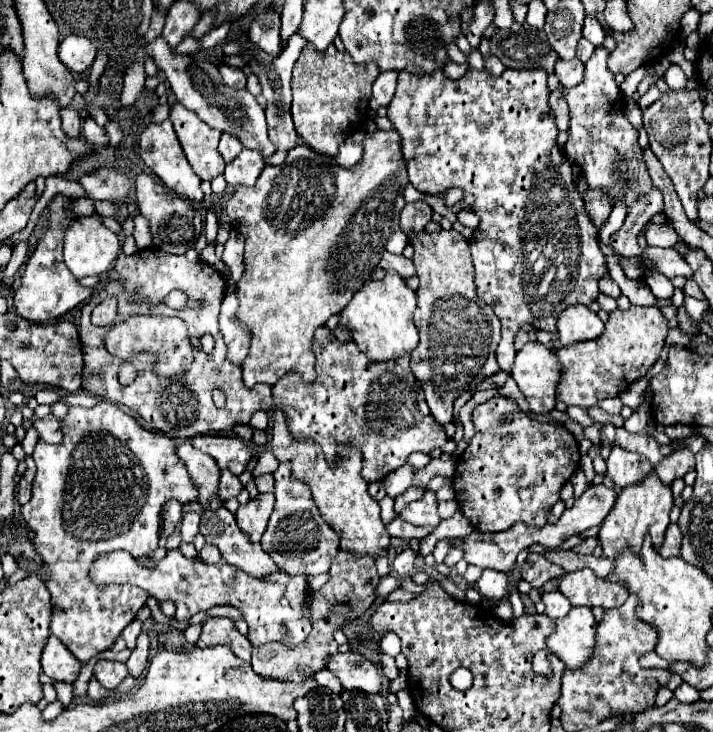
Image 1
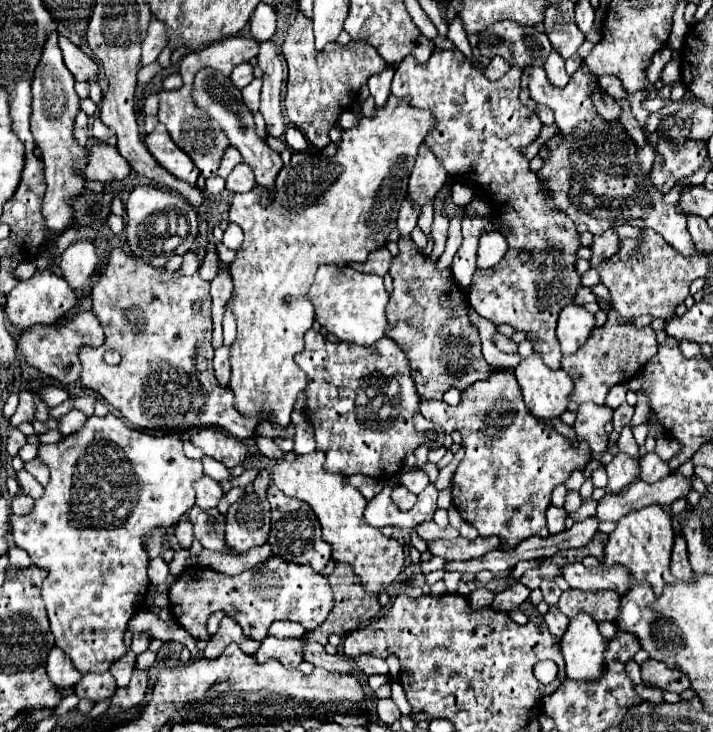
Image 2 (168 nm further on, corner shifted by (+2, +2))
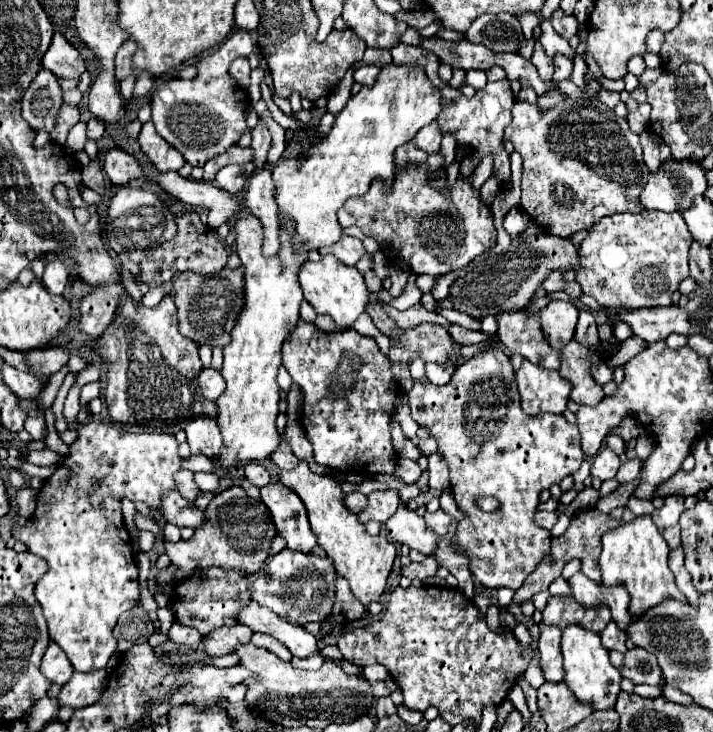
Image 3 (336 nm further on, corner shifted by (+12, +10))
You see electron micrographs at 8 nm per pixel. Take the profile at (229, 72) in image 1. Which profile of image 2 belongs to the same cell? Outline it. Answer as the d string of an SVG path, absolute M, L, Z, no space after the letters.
M240 64L240 66L236 66L234 72L232 72L232 76L230 76L230 80L240 90L244 86L248 86L254 80L254 68L252 68L252 64Z

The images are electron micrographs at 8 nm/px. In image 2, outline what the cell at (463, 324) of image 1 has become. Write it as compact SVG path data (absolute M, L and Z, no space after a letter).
M404 198L398 214L398 230L402 234L398 242L400 254L390 266L394 292L390 296L390 304L386 306L386 316L390 316L390 324L394 324L394 328L390 328L386 336L406 352L410 376L418 394L422 398L442 398L448 388L464 390L476 380L486 380L492 370L482 358L478 328L472 326L466 316L470 302L454 282L450 268L438 272L436 264L430 264L426 256L420 256L416 244L410 240L416 218L418 212L414 212L410 200Z

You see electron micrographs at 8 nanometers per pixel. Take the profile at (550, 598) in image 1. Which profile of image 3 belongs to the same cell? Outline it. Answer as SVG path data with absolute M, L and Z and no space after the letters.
M540 622L540 640L538 640L538 650L540 650L540 666L544 672L544 678L548 682L560 682L564 680L564 670L562 670L562 656L560 656L560 628L552 624Z

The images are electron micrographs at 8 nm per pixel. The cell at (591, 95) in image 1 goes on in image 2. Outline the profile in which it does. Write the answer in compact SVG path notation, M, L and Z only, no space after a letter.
M582 64L582 68L570 78L566 88L554 88L548 78L544 68L528 68L530 72L530 82L528 82L528 90L530 90L530 98L538 104L544 104L548 108L552 108L554 118L556 118L556 126L560 128L562 134L570 134L580 120L590 120L592 116L596 116L596 110L592 106L592 90L596 88L596 80L598 76L590 72L590 68L586 64Z

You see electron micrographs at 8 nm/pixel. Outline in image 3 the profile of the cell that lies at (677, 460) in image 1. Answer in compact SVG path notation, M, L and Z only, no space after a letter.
M632 458L632 460L628 460L626 464L620 466L620 470L618 470L618 474L616 474L616 480L622 482L622 484L632 482L632 480L638 478L640 468L642 468L642 460L640 460L640 458Z

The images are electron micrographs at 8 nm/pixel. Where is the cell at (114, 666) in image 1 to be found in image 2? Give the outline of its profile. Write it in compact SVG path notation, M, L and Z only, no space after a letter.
M102 672L102 674L84 674L82 680L76 684L74 688L78 698L86 698L96 702L102 702L106 698L112 698L116 692L116 680L110 672Z

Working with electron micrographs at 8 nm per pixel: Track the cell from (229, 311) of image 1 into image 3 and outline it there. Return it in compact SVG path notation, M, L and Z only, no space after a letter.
M212 366L202 368L198 382L200 382L200 388L208 400L218 400L218 396L224 392L224 384L226 384L220 370L214 370Z

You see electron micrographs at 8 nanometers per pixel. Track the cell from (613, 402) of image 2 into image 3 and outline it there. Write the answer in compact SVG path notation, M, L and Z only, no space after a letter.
M606 364L594 366L594 368L592 368L592 376L594 376L594 380L596 380L600 386L604 386L604 384L608 384L608 382L612 380L612 368L606 366Z

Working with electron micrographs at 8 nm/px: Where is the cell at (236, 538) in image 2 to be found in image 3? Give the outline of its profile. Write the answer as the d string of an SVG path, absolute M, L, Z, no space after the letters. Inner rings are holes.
M242 486L226 488L216 494L214 500L206 508L206 522L202 528L194 532L194 536L184 542L164 542L166 554L172 564L184 574L190 576L206 566L222 566L222 568L244 568L248 574L256 572L260 564L270 556L270 540L276 536L272 518L268 516L268 508L260 500L254 500L246 494ZM270 528L270 536L268 536Z

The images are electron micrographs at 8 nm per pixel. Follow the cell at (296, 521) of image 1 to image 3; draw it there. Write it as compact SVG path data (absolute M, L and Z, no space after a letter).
M280 482L260 488L260 498L268 506L276 532L286 540L286 546L296 552L312 552L316 536L310 528L302 500Z

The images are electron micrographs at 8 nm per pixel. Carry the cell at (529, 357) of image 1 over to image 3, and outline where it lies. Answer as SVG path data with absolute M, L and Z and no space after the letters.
M524 360L514 376L522 398L522 410L526 414L562 414L566 410L572 386L556 370L546 370Z

